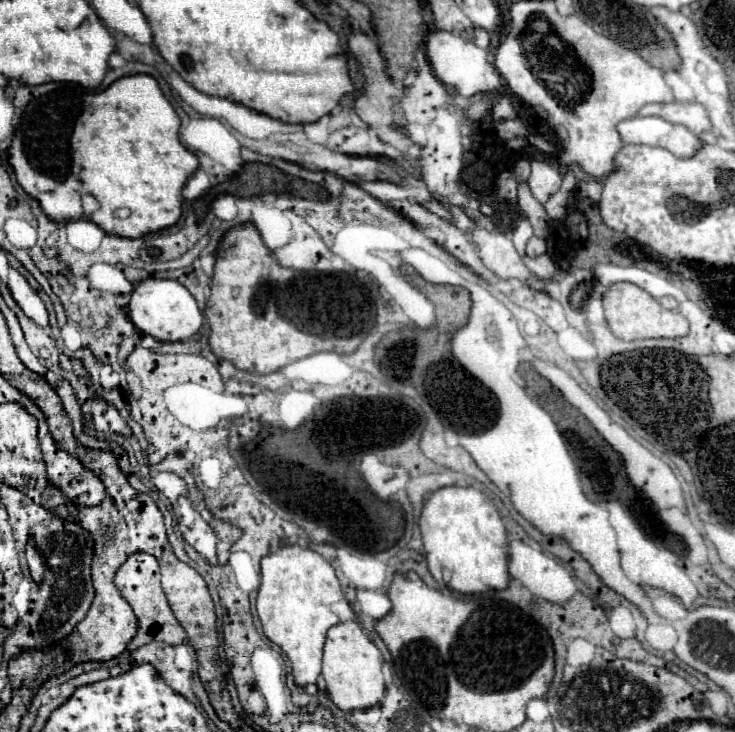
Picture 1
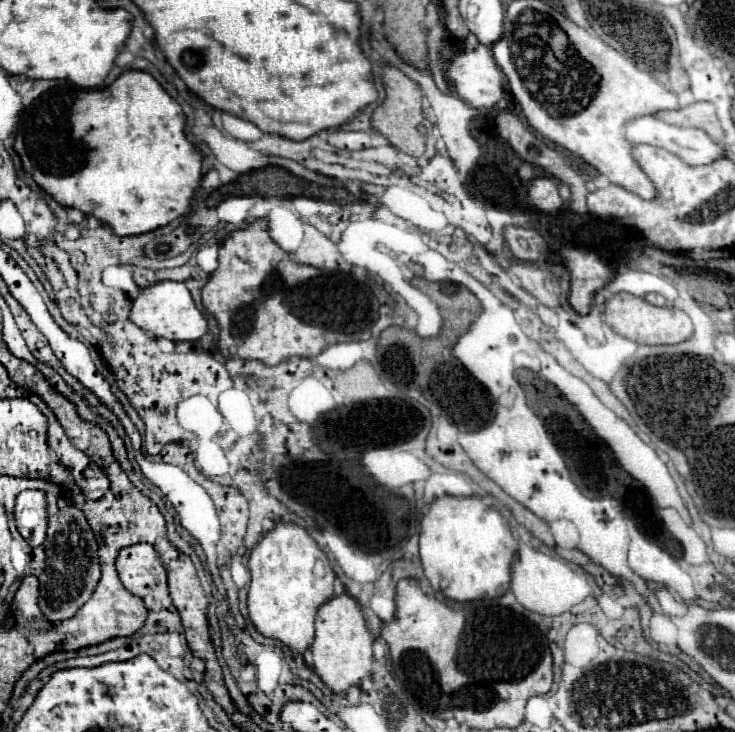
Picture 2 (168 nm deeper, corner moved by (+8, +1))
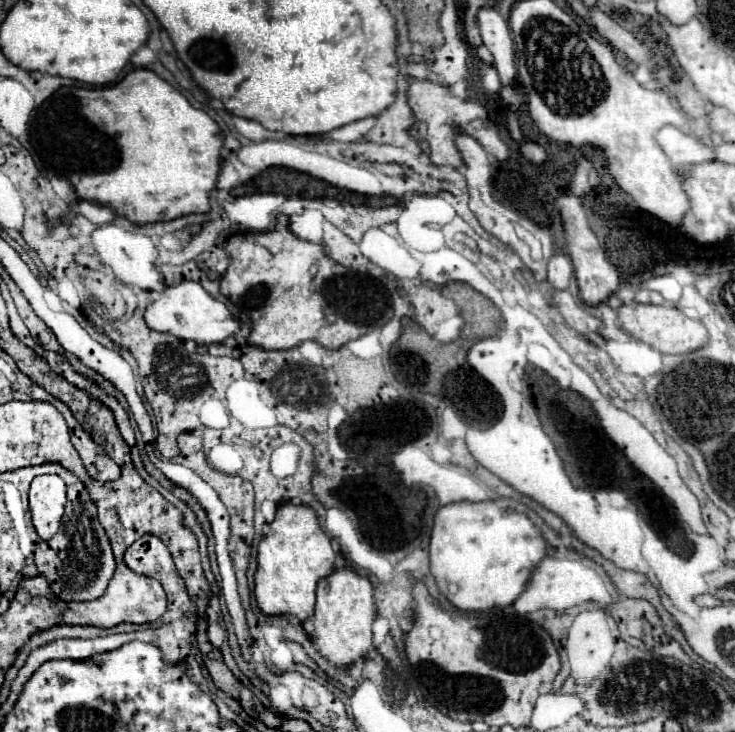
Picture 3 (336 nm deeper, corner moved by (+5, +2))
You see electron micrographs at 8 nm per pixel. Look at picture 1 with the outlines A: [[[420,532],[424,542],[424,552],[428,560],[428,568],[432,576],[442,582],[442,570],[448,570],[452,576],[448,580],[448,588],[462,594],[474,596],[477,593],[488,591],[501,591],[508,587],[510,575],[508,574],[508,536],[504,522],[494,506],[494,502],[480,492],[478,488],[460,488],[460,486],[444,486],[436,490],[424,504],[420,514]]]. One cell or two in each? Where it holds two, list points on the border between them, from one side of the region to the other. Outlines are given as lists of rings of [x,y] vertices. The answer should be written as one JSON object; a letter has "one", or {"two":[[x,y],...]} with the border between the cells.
{"A":"one"}

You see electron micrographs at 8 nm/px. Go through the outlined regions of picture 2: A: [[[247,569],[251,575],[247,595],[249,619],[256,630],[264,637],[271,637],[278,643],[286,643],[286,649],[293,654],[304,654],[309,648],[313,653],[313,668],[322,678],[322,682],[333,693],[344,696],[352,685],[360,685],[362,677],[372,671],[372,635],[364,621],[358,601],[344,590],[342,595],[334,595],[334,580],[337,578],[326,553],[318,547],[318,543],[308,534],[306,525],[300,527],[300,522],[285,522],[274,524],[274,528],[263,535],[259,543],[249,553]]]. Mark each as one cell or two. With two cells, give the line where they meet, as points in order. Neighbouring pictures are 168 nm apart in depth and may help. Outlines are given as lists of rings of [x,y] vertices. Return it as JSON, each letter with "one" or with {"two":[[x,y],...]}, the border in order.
{"A":{"two":[[334,595],[330,596],[315,613],[314,635],[309,647]]}}

